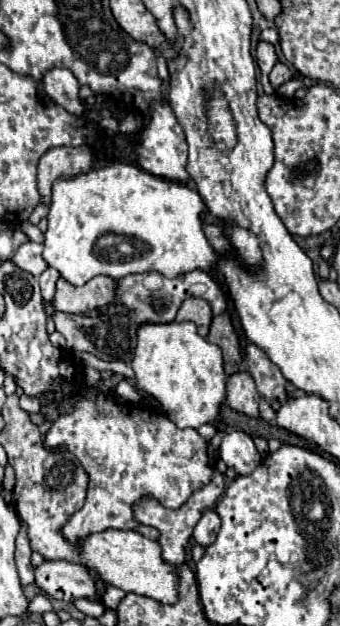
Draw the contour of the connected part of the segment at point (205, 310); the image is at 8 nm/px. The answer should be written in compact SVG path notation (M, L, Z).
M189 297L181 303L179 311L177 311L177 321L193 321L197 325L197 333L201 337L207 337L209 333L209 325L213 321L211 315L211 307L205 299L199 297Z

